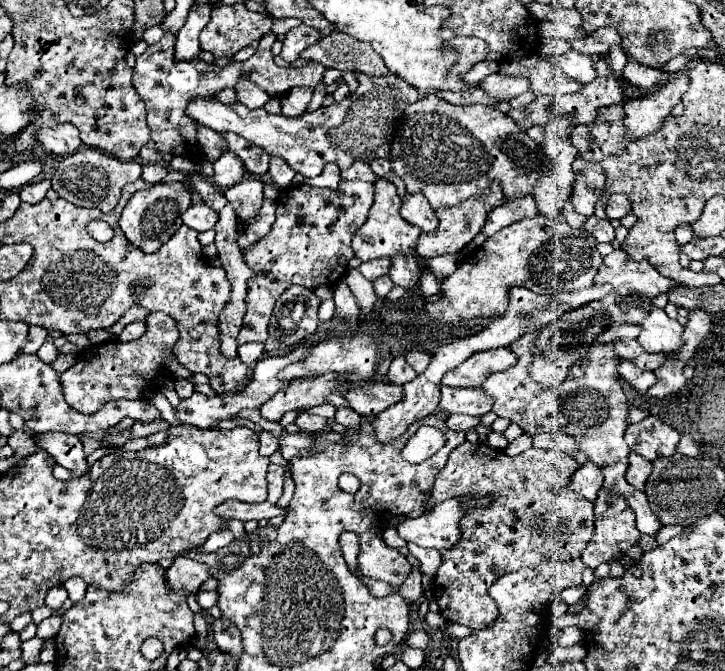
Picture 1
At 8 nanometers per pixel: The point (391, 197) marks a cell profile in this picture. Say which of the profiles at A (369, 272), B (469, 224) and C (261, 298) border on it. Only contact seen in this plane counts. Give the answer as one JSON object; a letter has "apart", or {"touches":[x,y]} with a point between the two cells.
{"A":{"touches":[378,258]},"B":{"touches":[416,243]},"C":{"touches":[364,220]}}

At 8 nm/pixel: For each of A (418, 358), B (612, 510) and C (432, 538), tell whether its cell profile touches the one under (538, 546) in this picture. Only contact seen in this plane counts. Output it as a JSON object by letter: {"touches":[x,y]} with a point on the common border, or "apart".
{"A":"apart","B":{"touches":[592,531]},"C":{"touches":[459,531]}}

